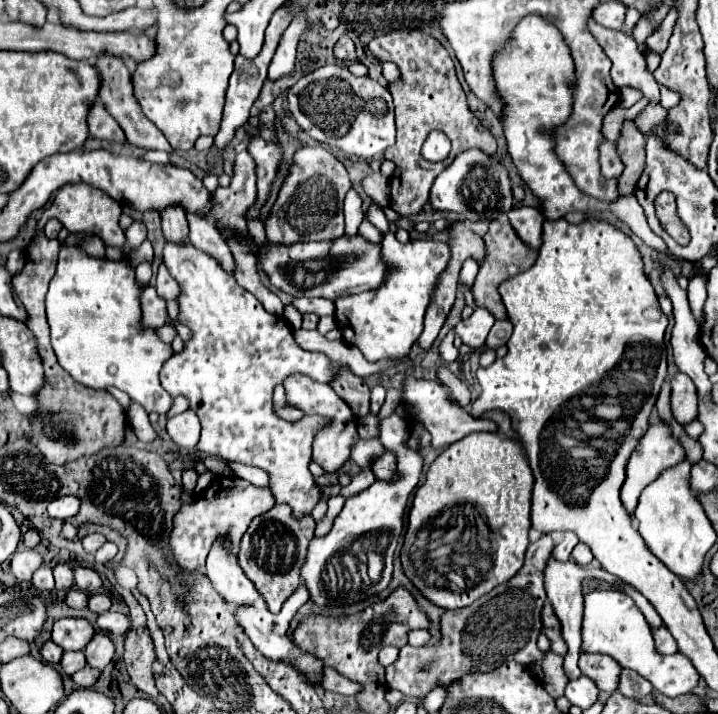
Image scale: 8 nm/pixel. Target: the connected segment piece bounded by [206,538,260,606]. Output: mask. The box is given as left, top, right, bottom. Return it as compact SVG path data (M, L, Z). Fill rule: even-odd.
M218 538L214 542L206 560L206 568L212 586L226 602L242 606L242 602L254 604L260 598L258 590L240 568L238 558L232 552L230 538Z

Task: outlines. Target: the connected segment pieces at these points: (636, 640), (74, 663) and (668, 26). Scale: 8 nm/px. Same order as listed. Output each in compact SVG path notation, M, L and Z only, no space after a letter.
M594 590L584 596L584 620L582 620L582 652L608 654L622 668L638 672L646 678L660 694L676 698L694 692L698 686L698 672L684 654L662 656L658 654L652 638L652 628L646 622L640 608L630 596L618 590Z
M64 652L60 666L68 676L72 676L74 672L78 672L80 668L86 666L86 658L82 658L80 652Z
M670 8L670 12L668 12L668 16L664 18L662 26L660 26L654 34L650 34L650 36L646 38L646 46L648 46L650 52L658 52L658 54L662 54L662 52L666 50L666 46L668 46L668 38L670 38L670 30L674 28L674 20L676 20L676 10Z

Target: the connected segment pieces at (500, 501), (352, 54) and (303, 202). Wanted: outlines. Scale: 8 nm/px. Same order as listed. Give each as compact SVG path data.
M476 432L438 454L426 474L426 484L416 490L408 512L408 530L400 550L404 574L442 610L470 606L498 584L508 582L524 564L530 530L530 496L534 476L524 450L516 440L502 440L496 432Z
M346 34L342 35L333 48L333 54L339 61L353 61L356 58L355 45Z
M324 146L300 148L294 166L284 180L272 214L266 222L266 236L274 246L290 246L294 242L330 240L344 234L344 196L352 188L342 162Z

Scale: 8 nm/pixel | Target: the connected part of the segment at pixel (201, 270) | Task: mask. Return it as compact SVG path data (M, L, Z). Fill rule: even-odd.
M166 242L164 264L182 288L178 322L188 326L194 338L186 342L180 354L166 362L160 382L172 398L186 396L190 408L198 414L202 422L198 450L266 470L278 504L290 504L298 518L310 514L320 500L320 490L308 470L308 462L314 430L322 426L322 418L306 416L296 424L284 422L272 410L272 394L286 376L302 372L300 368L312 368L316 382L330 383L340 372L340 366L322 352L302 350L294 342L290 324L266 312L248 290L234 282L234 276L214 256L190 244Z

